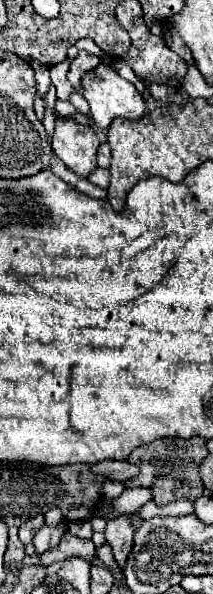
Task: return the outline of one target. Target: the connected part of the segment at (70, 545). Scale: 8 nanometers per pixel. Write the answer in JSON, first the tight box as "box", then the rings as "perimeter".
{"box":[40,531,96,567],"perimeter":[[[68,531],[62,535],[62,541],[56,549],[50,549],[46,553],[40,555],[40,563],[44,567],[48,567],[50,563],[56,563],[56,561],[64,561],[68,557],[84,557],[86,561],[94,561],[96,555],[94,555],[94,543],[90,539],[80,539],[80,537],[74,537],[70,535]]]}

